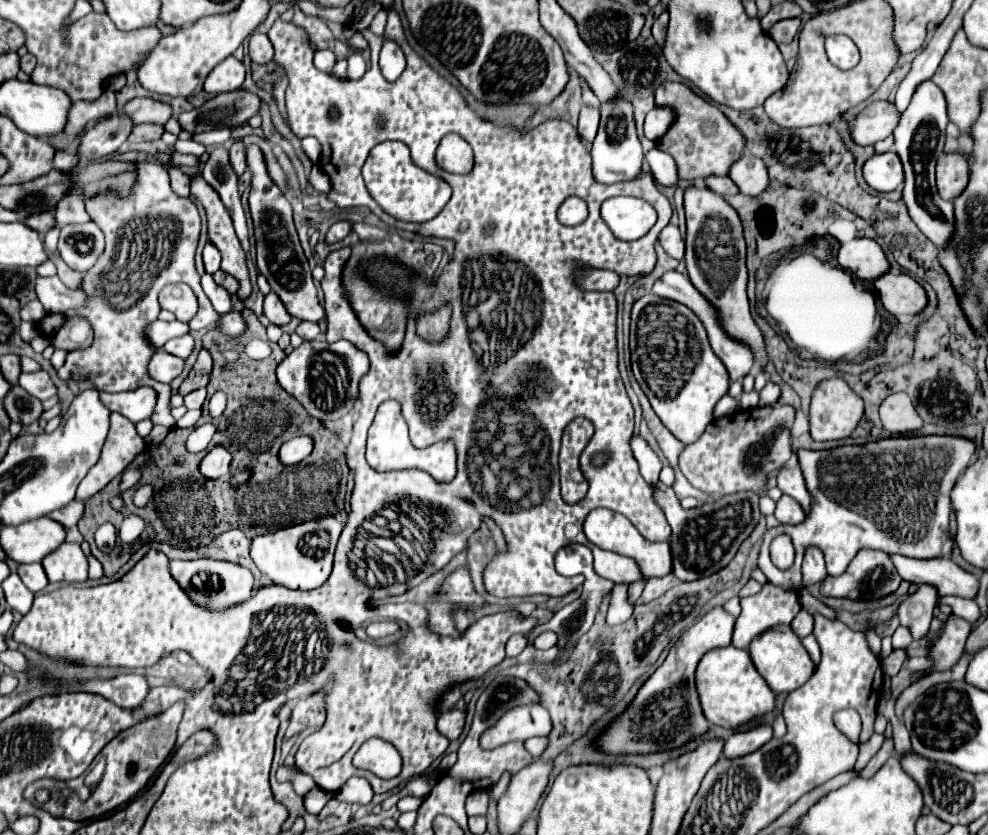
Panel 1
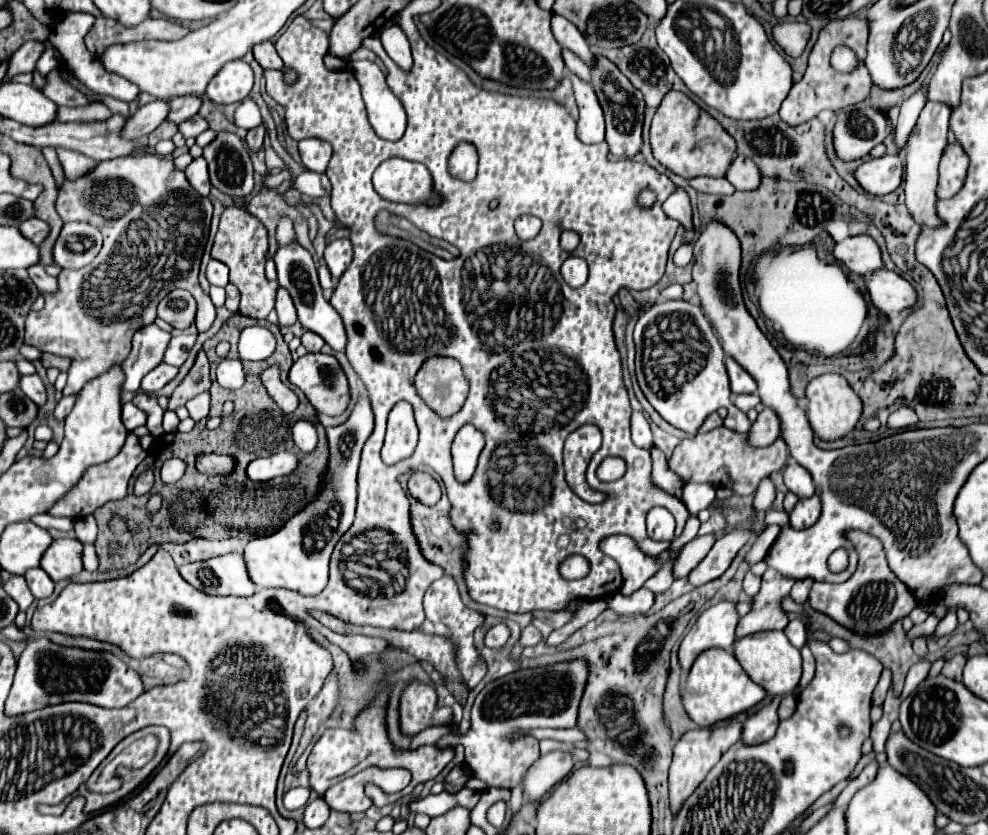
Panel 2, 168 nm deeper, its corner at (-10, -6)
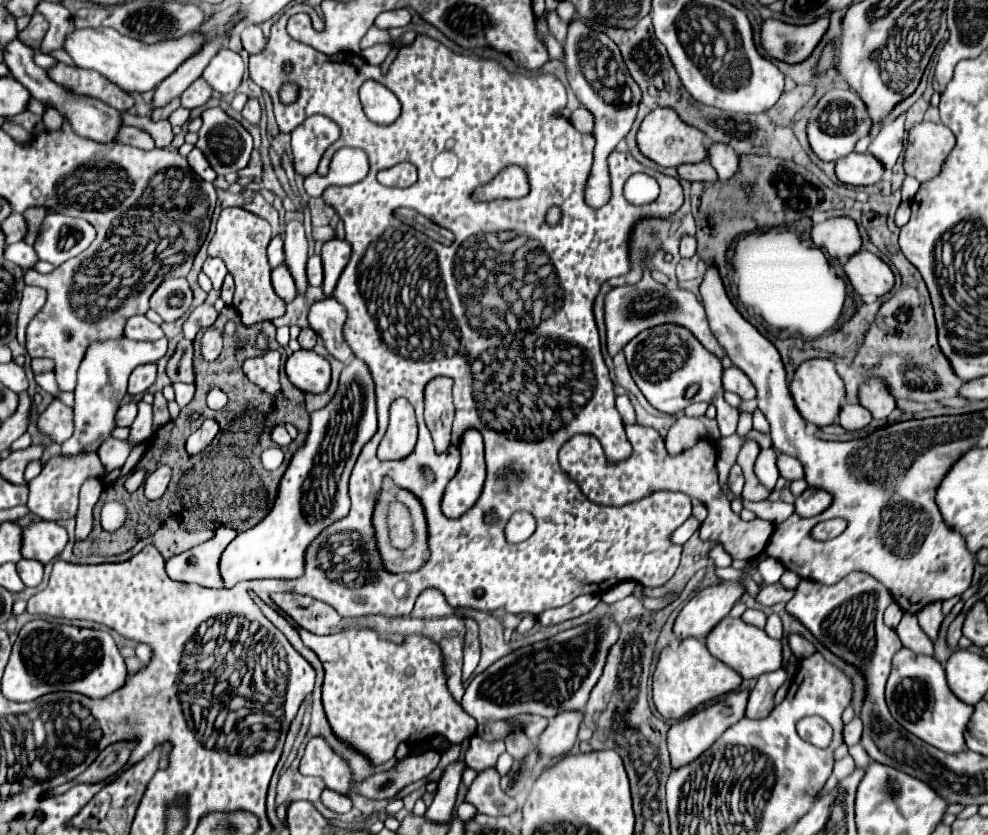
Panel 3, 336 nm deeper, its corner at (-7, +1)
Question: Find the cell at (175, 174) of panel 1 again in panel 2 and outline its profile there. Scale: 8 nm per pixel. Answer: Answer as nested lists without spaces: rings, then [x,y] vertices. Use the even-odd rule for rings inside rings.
[[[198,157],[194,159],[188,167],[186,167],[186,177],[190,181],[190,185],[202,195],[206,197],[210,193],[210,179],[208,179],[208,165],[206,165],[206,159],[204,157]]]

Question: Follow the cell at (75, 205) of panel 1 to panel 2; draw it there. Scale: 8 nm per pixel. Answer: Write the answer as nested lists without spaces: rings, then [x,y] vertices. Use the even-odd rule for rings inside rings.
[[[56,149],[56,151],[58,151],[58,159],[62,163],[62,169],[64,169],[68,181],[76,181],[76,179],[88,175],[98,165],[98,161],[82,155],[82,153],[74,153],[68,149]]]

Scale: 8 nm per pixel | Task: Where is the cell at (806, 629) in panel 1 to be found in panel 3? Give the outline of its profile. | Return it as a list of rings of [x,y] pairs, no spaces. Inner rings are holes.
[[[771,614],[771,616],[767,618],[767,624],[765,624],[765,628],[763,628],[763,630],[767,632],[767,636],[769,636],[769,638],[783,640],[783,628],[781,628],[781,620],[779,620],[779,616],[777,616],[777,614]]]

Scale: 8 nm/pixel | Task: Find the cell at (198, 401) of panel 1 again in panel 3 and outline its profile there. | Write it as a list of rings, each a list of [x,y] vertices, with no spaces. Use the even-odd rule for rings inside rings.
[[[173,382],[173,390],[175,390],[175,402],[183,408],[187,406],[193,396],[195,396],[195,386],[193,384],[181,384],[181,382]]]

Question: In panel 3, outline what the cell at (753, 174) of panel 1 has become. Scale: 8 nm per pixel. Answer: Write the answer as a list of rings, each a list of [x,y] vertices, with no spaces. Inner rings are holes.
[[[709,144],[707,146],[707,160],[715,168],[719,180],[731,178],[731,174],[735,174],[735,170],[739,168],[737,152],[731,150],[731,146],[727,146],[727,144]]]

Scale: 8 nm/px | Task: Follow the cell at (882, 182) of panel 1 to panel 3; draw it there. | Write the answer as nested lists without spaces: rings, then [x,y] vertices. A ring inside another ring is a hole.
[[[851,152],[839,160],[835,160],[835,174],[839,182],[849,186],[867,186],[875,184],[883,176],[883,166],[871,154],[857,154]]]

